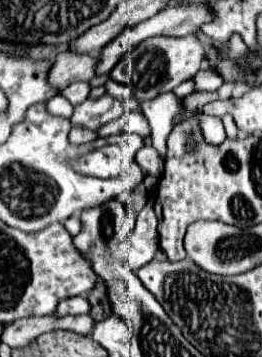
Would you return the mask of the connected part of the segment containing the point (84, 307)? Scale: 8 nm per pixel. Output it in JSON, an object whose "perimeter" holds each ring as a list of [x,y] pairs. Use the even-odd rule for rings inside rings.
{"perimeter":[[[69,297],[63,299],[57,307],[57,317],[61,315],[89,315],[91,303],[85,297]]]}

